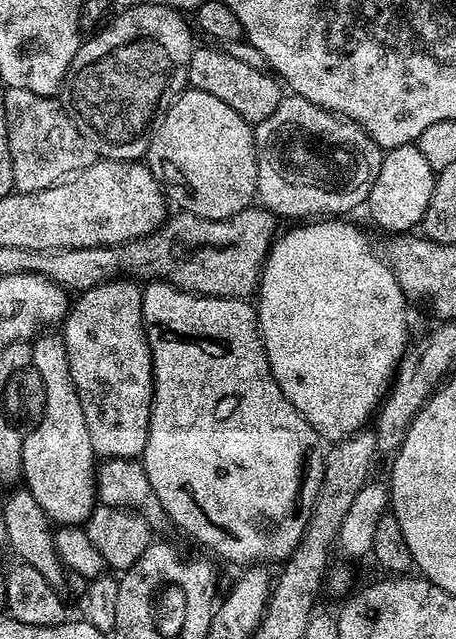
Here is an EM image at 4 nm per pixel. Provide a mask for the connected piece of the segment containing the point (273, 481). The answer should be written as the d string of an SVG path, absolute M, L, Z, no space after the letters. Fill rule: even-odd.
M151 280L142 287L143 292L143 327L147 333L147 343L152 354L152 380L155 382L155 395L152 396L152 412L148 426L148 443L141 455L145 476L153 484L153 492L161 504L164 515L172 518L191 538L196 538L207 550L216 554L216 559L224 558L227 562L242 564L282 563L297 548L301 536L307 527L317 492L323 479L324 447L319 433L312 428L289 404L285 392L277 384L269 368L267 353L263 347L263 337L259 334L259 315L250 301L242 298L214 298L208 294L189 294L179 290L168 282Z

